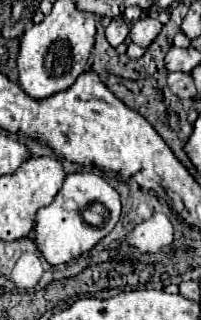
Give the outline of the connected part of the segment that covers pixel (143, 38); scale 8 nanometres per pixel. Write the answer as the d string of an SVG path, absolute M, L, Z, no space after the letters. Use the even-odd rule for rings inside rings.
M144 16L144 18L140 18L138 22L132 24L130 38L132 38L134 44L138 44L142 48L148 48L152 44L152 40L160 34L160 30L162 30L160 20L150 18L150 16Z

